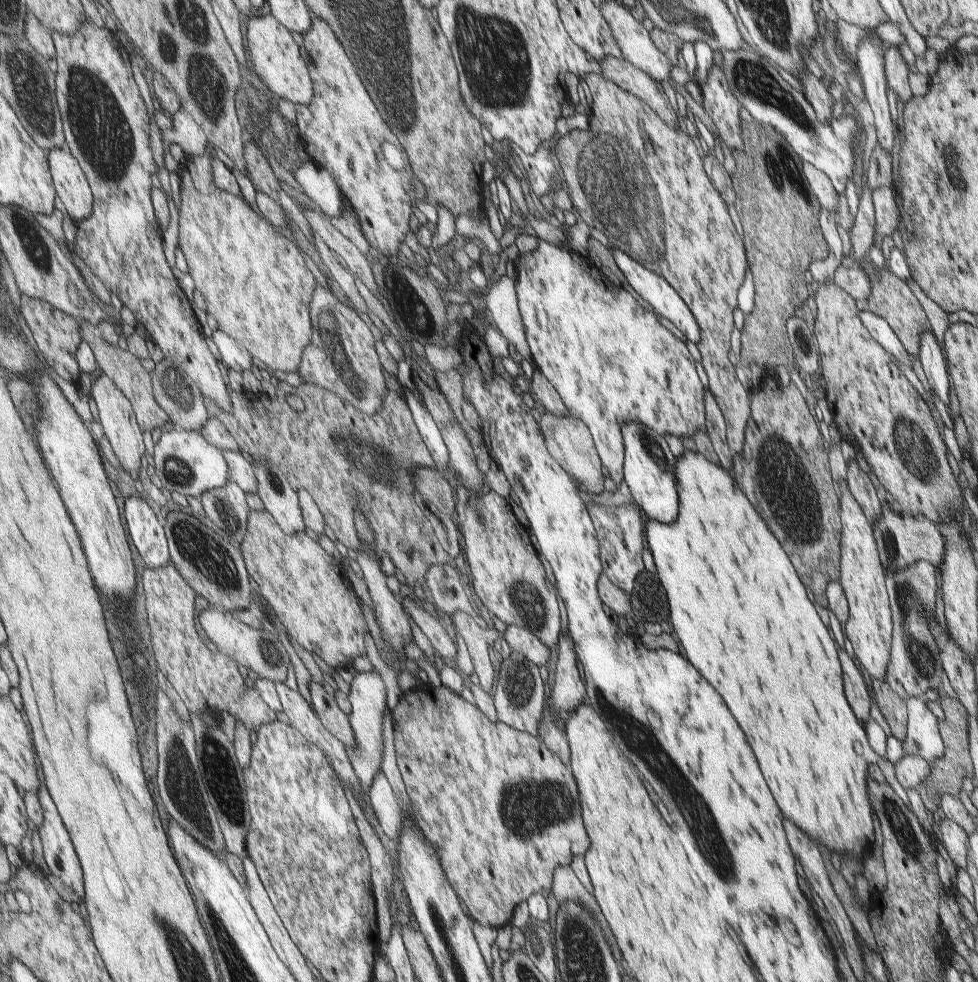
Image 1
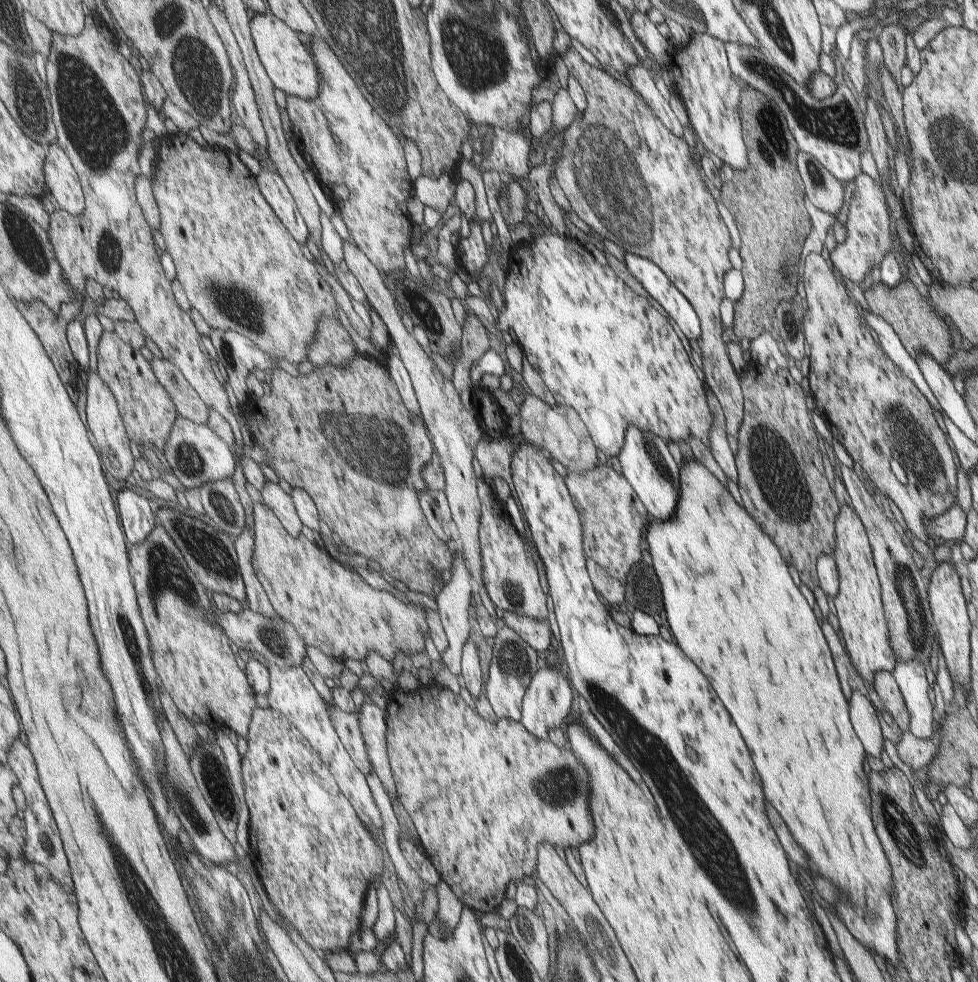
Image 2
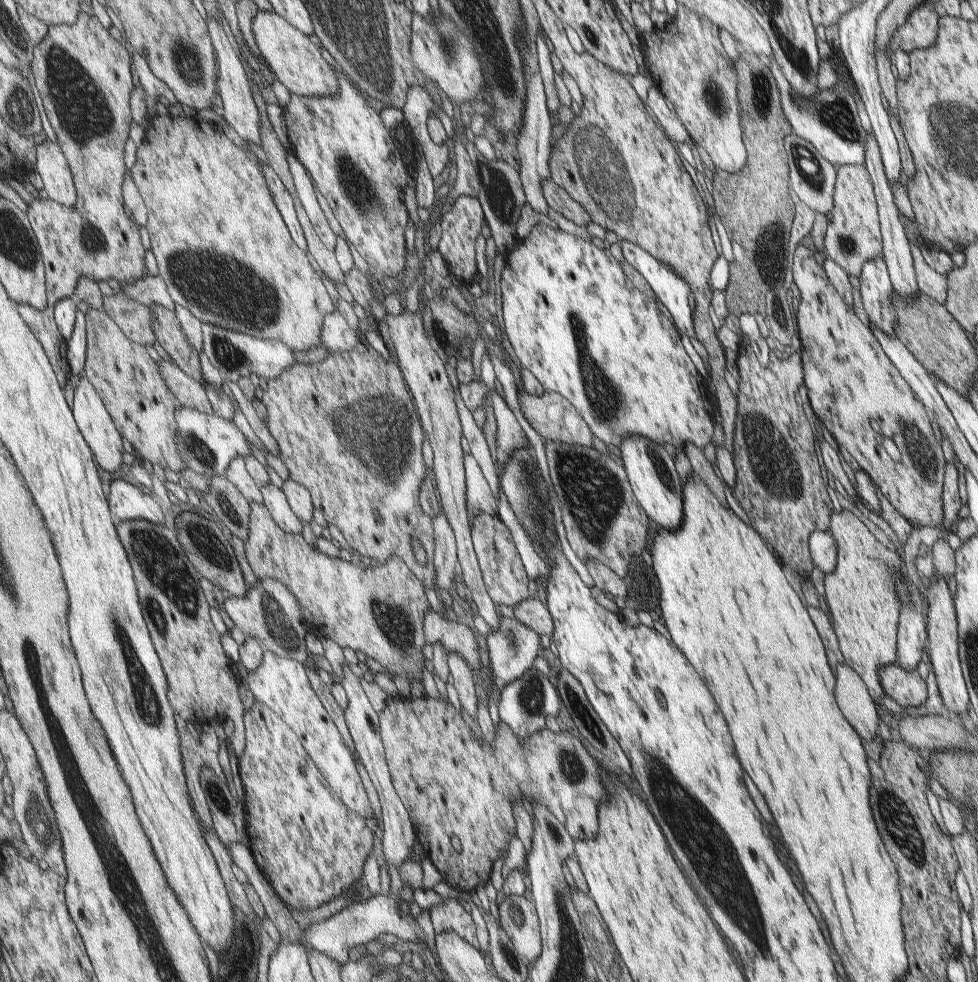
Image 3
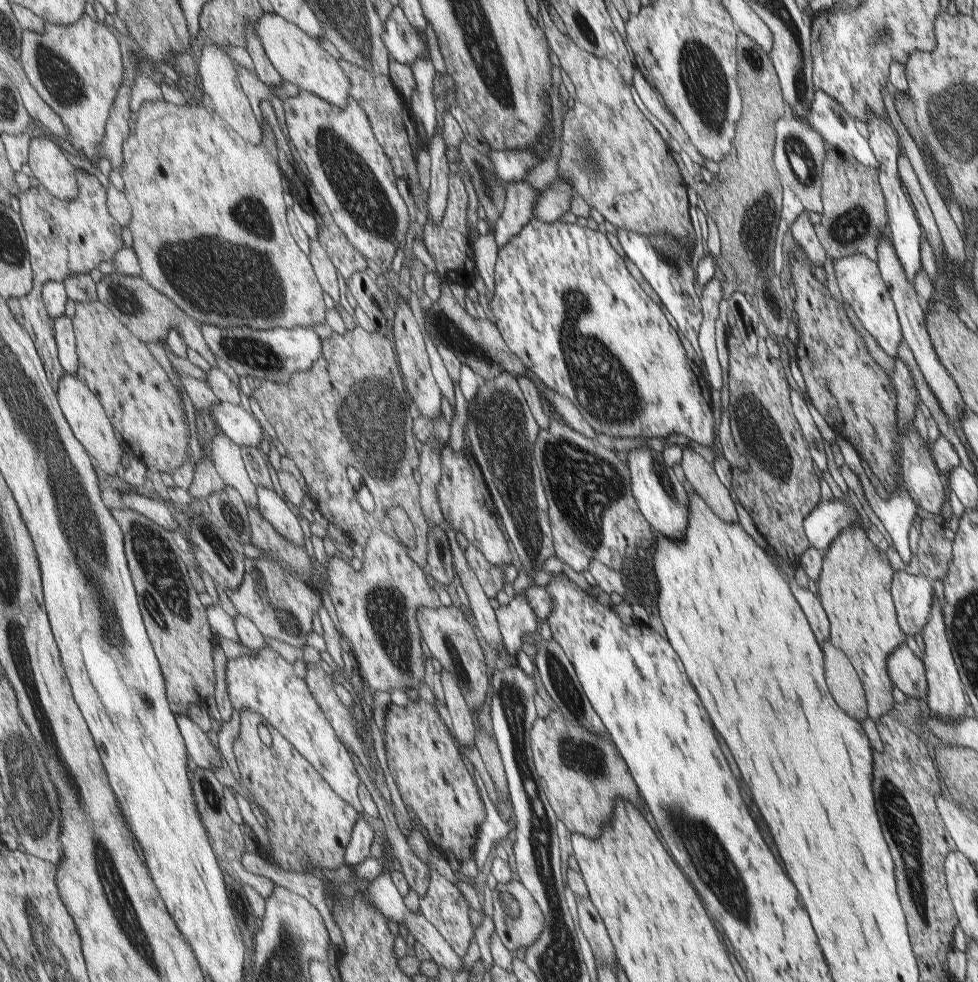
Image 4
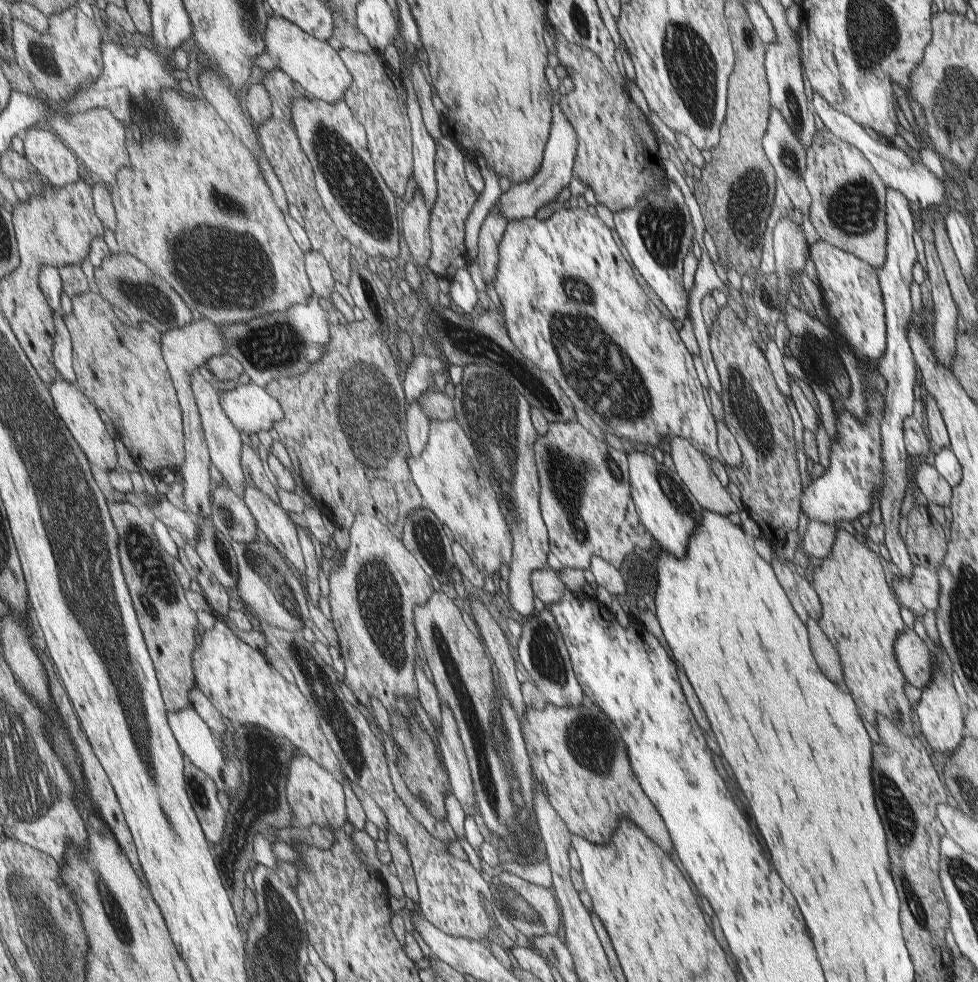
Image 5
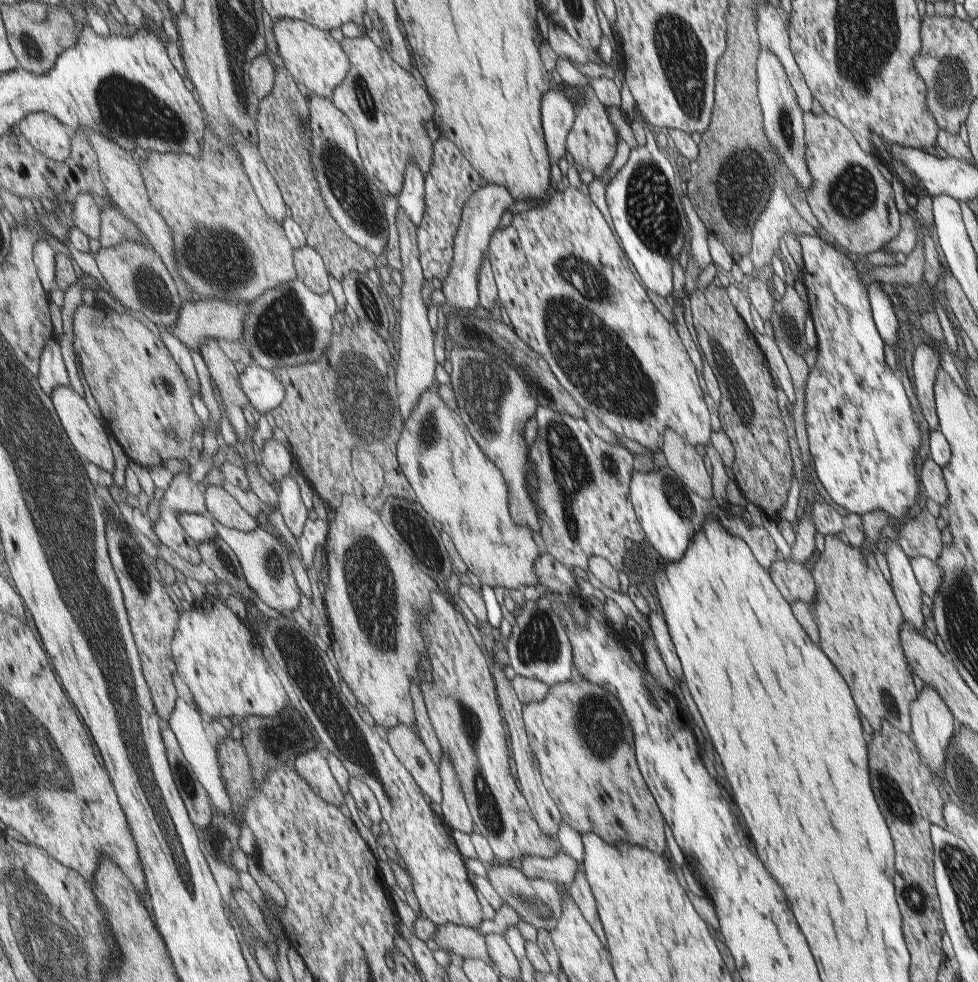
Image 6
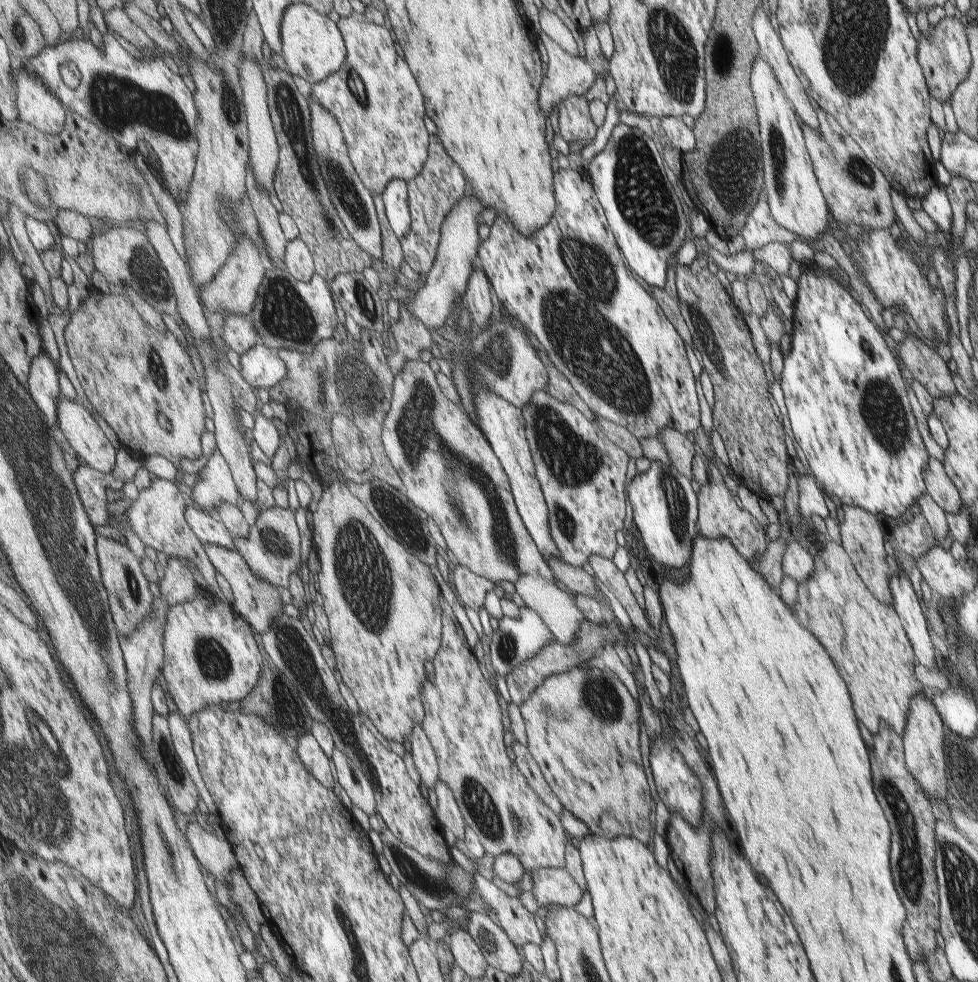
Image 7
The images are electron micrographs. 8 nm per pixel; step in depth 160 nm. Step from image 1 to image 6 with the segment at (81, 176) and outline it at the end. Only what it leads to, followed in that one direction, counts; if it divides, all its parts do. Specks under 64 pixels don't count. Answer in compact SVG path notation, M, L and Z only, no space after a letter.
M31 112L19 127L23 137L45 157L65 162L71 156L71 130L53 114Z

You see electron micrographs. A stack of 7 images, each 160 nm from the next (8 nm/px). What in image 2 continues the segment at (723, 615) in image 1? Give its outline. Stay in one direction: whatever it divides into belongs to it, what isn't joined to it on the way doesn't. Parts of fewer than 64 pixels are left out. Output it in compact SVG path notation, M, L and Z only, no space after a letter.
M693 458L683 460L683 466L679 468L679 500L673 516L666 521L651 521L648 529L645 530L646 546L662 590L667 626L677 646L681 646L681 650L685 650L685 654L689 654L689 658L693 658L693 662L697 662L697 666L701 666L701 670L705 670L705 674L713 678L713 686L717 686L717 694L721 694L721 702L729 706L729 714L733 714L733 722L741 726L741 734L745 734L745 742L749 742L749 750L753 750L753 762L757 762L757 772L761 774L761 778L765 778L765 798L769 798L769 804L779 812L791 836L805 850L805 854L809 854L807 858L819 870L819 874L829 878L833 884L837 884L836 887L839 890L845 890L854 902L845 904L840 901L837 904L837 914L839 914L837 918L857 942L896 966L899 956L898 951L895 950L894 908L889 904L889 892L891 892L889 864L883 856L883 849L879 846L879 839L873 832L873 822L869 818L869 792L867 792L867 780L861 768L865 752L849 724L849 716L847 716L849 700L843 696L839 676L833 664L833 656L821 630L821 624L825 622L825 618L821 618L821 610L817 610L817 602L809 602L809 598L805 598L805 584L799 578L801 572L793 566L793 562L789 562L785 550L781 550L781 545L773 540L773 534L769 534L769 530L765 530L761 522L755 522L751 518L744 506L741 506L741 502L733 498L733 490L729 490L729 486L722 486L703 463Z

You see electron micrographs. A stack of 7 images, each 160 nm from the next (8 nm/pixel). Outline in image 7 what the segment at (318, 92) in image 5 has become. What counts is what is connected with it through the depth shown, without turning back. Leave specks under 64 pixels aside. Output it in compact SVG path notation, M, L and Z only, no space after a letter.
M295 3L285 11L282 25L282 52L288 70L311 85L339 73L348 60L348 46L338 23L307 3Z

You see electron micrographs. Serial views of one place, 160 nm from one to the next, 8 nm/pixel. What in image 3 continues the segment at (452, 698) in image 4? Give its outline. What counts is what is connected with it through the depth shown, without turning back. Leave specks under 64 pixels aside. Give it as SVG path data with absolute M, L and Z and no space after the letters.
M449 652L449 675L450 683L453 685L459 704L466 713L473 719L476 714L476 700L473 681L475 676L471 674L469 666L461 656L455 652Z

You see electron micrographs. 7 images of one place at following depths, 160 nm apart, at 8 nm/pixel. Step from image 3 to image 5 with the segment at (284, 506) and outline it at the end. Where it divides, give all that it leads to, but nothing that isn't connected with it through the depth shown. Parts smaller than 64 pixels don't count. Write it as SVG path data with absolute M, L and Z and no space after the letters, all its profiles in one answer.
M248 485L245 490L245 503L249 506L258 525L262 537L273 546L277 546L301 570L306 574L306 560L297 534L297 524L291 520L285 508L277 502L273 502L265 492L253 485Z

